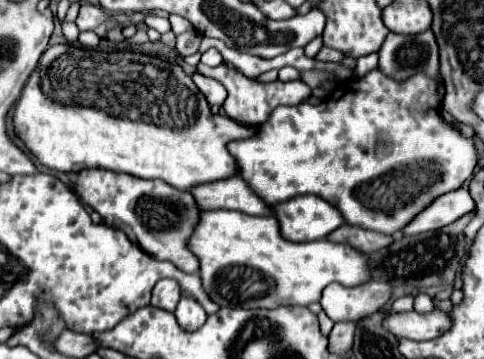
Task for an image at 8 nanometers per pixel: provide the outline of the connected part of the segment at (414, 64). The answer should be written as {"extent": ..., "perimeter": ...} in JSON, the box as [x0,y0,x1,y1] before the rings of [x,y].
{"extent":[379,29,445,97],"perimeter":[[[431,29],[417,35],[389,33],[381,45],[379,71],[395,81],[405,81],[415,73],[423,73],[437,81],[439,97],[445,95],[445,87],[439,75],[439,53],[435,35]]]}

